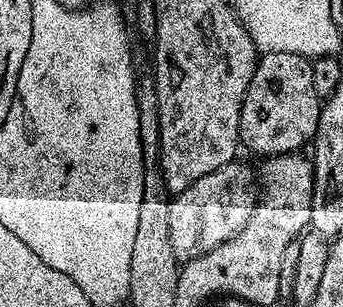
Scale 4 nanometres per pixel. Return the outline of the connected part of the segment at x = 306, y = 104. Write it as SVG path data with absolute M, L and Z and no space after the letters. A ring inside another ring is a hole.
M268 50L262 55L255 63L255 75L253 80L249 84L247 89L247 97L241 108L241 116L239 117L239 137L241 139L242 145L247 146L255 154L263 154L262 156L270 156L273 154L285 154L290 152L298 151L303 148L306 142L310 143L314 139L318 132L318 116L321 109L321 97L317 94L315 88L313 88L313 68L312 59L310 57L304 56L302 53L296 52L294 50Z

